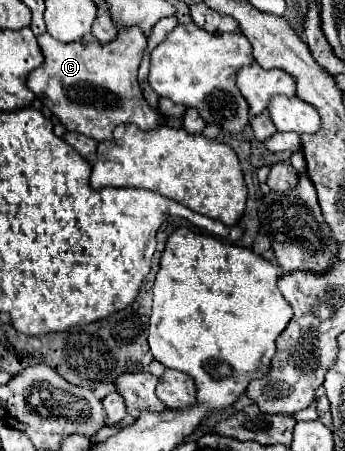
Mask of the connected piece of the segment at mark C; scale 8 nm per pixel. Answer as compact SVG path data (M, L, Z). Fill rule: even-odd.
M138 26L118 30L114 42L108 44L98 42L90 34L82 36L78 42L64 44L48 32L38 36L38 44L44 54L44 62L28 74L26 86L52 110L52 114L56 114L66 130L74 130L102 142L112 138L112 130L118 124L132 122L142 130L160 126L158 114L148 106L138 86L138 66L148 46L148 36L142 34Z

